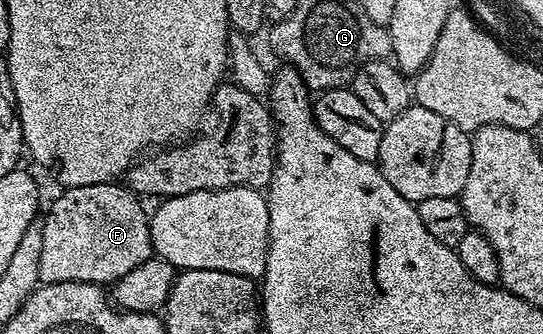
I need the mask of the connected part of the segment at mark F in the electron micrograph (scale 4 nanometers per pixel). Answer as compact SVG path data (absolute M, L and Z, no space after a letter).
M117 181L72 186L61 191L63 194L44 214L44 245L41 246L39 283L60 284L61 282L96 282L113 284L119 278L144 264L154 254L150 235L150 214L142 207L143 199L129 186Z

